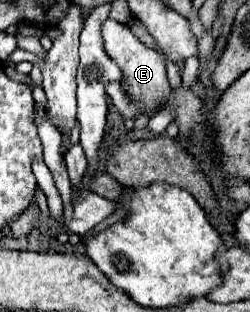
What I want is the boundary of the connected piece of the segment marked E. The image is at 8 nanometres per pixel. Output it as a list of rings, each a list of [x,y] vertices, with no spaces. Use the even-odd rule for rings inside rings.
[[[106,19],[102,25],[102,37],[104,37],[104,49],[106,53],[120,65],[122,69],[122,85],[128,91],[128,95],[140,105],[142,113],[152,115],[160,109],[166,95],[170,93],[170,85],[166,79],[164,69],[164,57],[152,49],[146,49],[130,31],[126,23],[118,23],[114,19]]]

